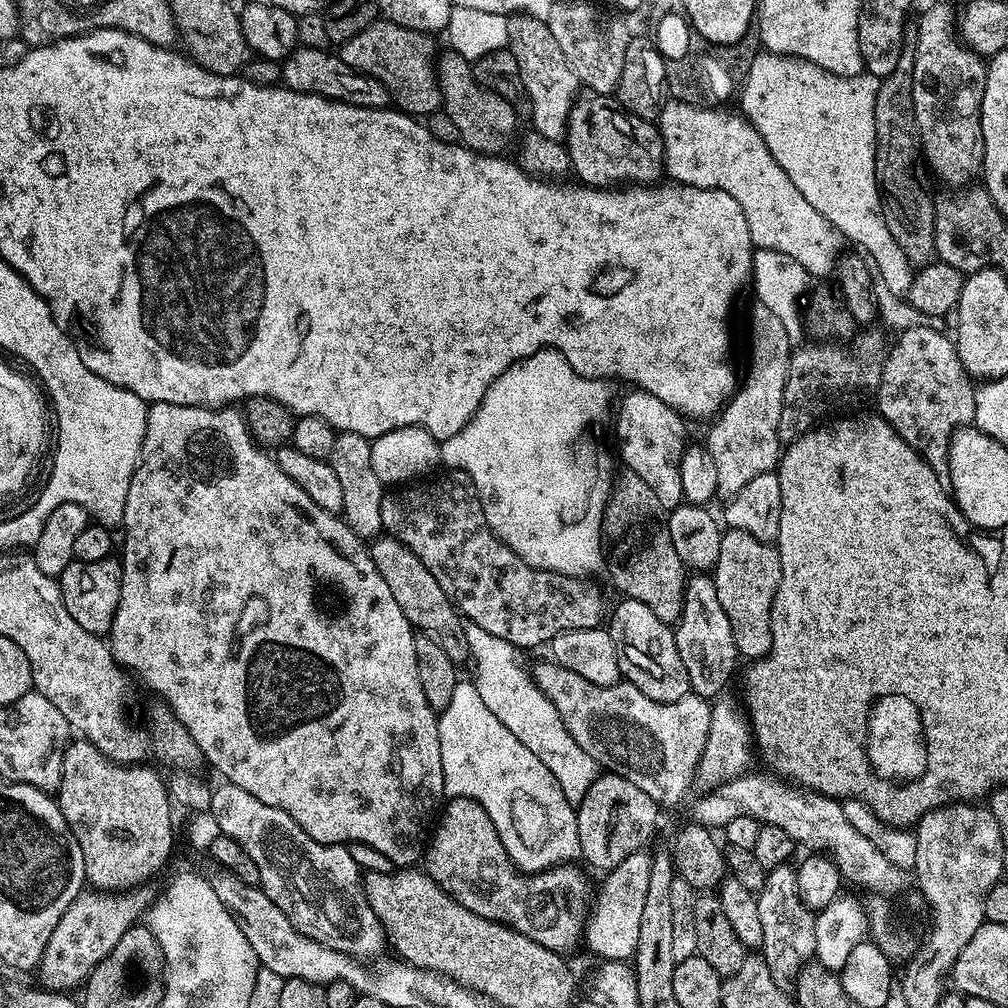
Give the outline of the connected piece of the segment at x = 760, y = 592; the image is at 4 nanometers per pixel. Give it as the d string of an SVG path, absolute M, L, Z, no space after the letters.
M728 528L722 538L722 550L714 569L718 590L718 602L730 618L730 630L734 634L734 646L741 657L759 659L772 645L772 607L778 582L782 582L780 551L769 541L754 538L746 530Z

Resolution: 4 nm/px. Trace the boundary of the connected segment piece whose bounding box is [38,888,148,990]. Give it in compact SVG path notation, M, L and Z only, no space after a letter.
M133 889L127 893L100 893L96 890L85 890L79 892L74 898L74 902L70 902L70 906L66 910L66 914L62 914L62 918L58 918L58 926L54 926L54 934L50 934L50 942L46 942L46 950L42 954L38 965L38 973L44 981L43 987L48 990L72 990L68 988L79 989L81 985L88 979L88 975L95 970L98 962L102 962L102 958L106 958L106 954L110 954L110 950L114 950L114 946L118 946L118 938L122 938L122 934L126 934L126 930L133 927L140 917L145 913L148 906L148 897L146 898L143 889Z

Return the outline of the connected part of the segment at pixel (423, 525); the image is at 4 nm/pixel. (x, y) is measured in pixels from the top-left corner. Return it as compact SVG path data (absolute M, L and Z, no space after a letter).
M444 470L439 474L429 475L427 478L389 487L382 498L382 522L384 523L383 531L387 535L392 536L395 540L400 540L406 546L410 546L410 550L414 550L414 554L418 554L418 558L422 558L422 566L426 566L426 570L430 570L430 574L434 574L434 578L438 578L438 586L442 586L442 590L446 590L446 594L452 599L456 611L460 613L464 620L473 620L478 626L482 626L482 628L488 630L491 634L505 639L506 642L512 644L517 650L536 648L539 644L547 645L558 634L569 632L570 630L599 628L603 621L600 619L603 616L605 619L606 608L604 612L604 598L594 585L588 584L592 582L579 576L567 576L566 574L558 574L557 572L544 572L540 568L531 568L531 566L522 562L522 558L518 558L518 554L514 554L514 550L510 550L510 546L503 544L493 534L491 528L488 527L488 523L484 520L484 511L482 510L480 495L476 493L474 482L465 472L459 470Z

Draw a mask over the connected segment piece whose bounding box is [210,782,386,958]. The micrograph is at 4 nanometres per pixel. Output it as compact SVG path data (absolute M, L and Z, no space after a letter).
M227 782L212 788L210 816L216 819L220 827L217 829L223 835L234 838L254 858L260 875L259 887L306 938L357 958L382 951L384 944L386 948L380 920L364 893L362 869L350 858L345 845L314 842L290 814L266 806L266 802L242 790L242 786Z

